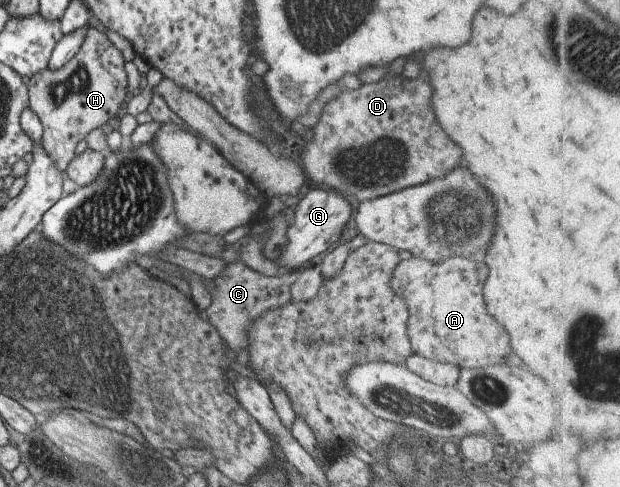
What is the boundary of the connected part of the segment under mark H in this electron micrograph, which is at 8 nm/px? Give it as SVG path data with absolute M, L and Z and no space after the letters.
M87 25L81 49L70 62L55 71L45 68L27 82L28 106L42 125L42 146L61 172L64 173L75 158L77 144L118 114L121 102L127 96L127 74L124 64L122 53L111 44L106 34Z

